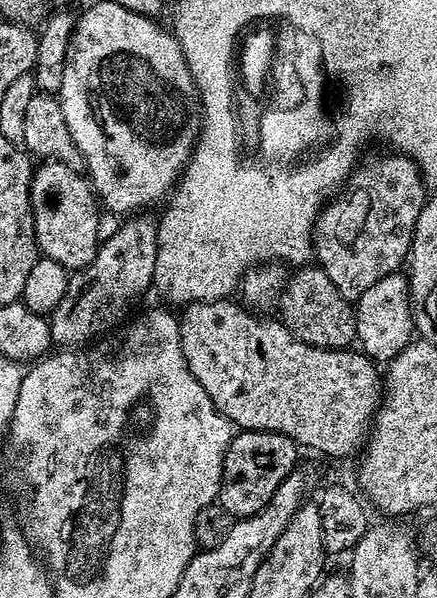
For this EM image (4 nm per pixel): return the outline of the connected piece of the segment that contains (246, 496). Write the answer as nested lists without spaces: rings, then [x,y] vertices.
[[[240,429],[232,437],[223,457],[218,505],[232,516],[256,513],[269,502],[283,478],[296,467],[295,450],[297,451],[296,442],[276,430]]]

